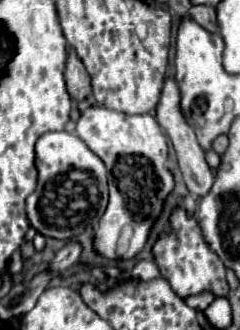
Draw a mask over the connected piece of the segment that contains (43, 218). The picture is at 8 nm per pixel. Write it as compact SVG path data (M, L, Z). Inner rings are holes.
M53 131L41 135L35 145L35 165L39 177L35 191L27 197L27 217L31 227L37 229L37 233L55 239L73 239L101 219L109 199L108 173L105 171L103 161L83 143L79 135L67 131Z

